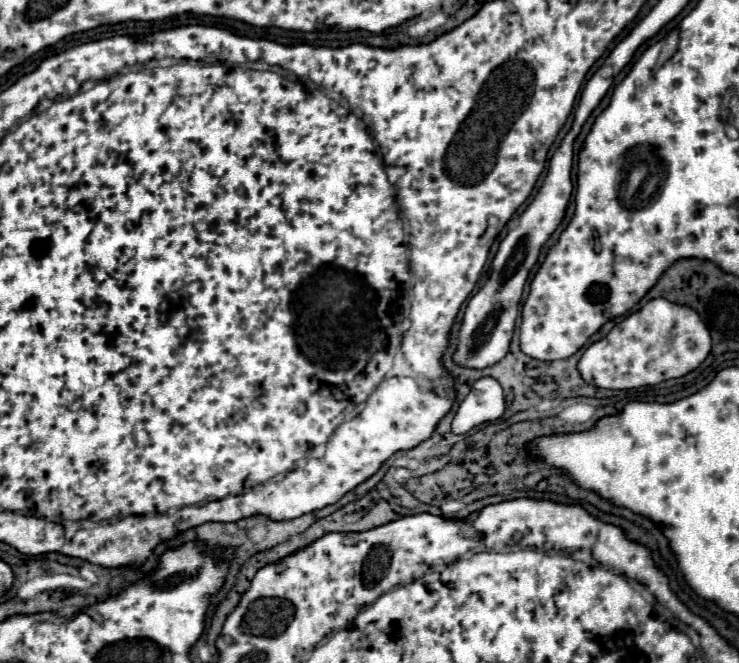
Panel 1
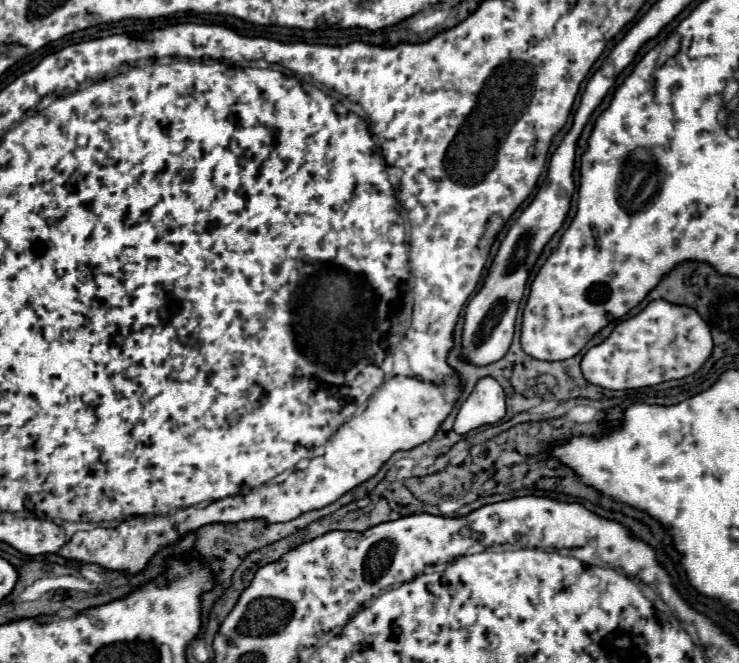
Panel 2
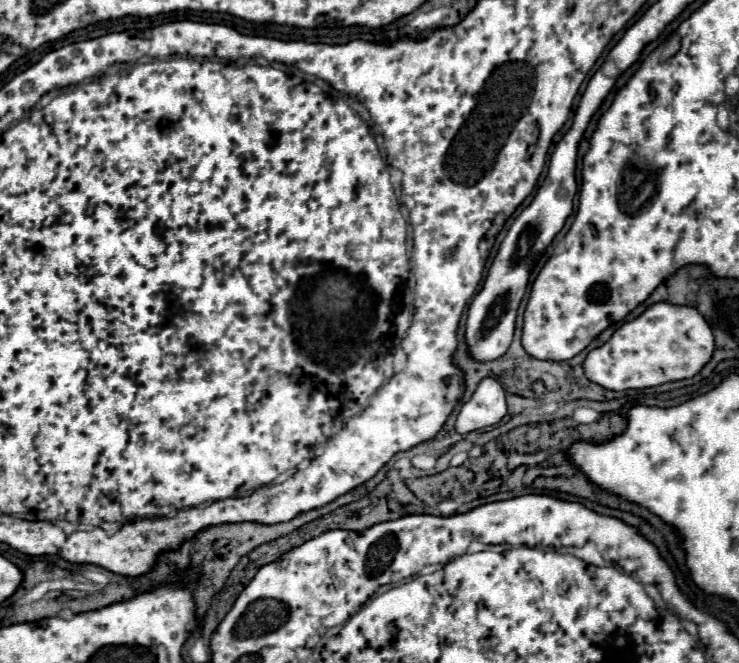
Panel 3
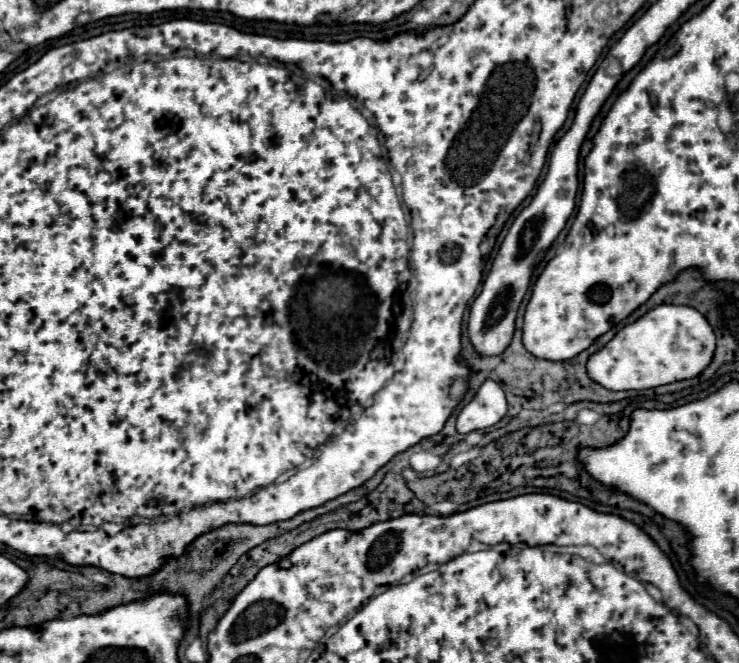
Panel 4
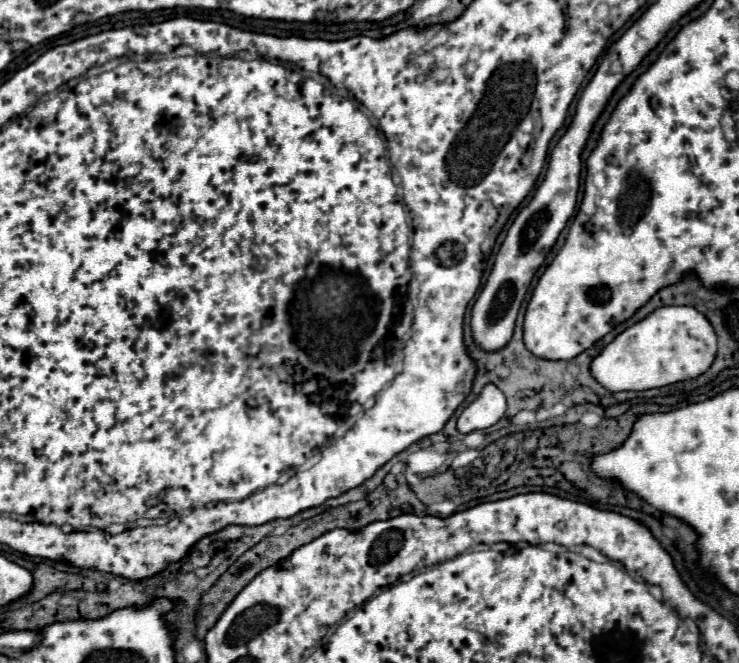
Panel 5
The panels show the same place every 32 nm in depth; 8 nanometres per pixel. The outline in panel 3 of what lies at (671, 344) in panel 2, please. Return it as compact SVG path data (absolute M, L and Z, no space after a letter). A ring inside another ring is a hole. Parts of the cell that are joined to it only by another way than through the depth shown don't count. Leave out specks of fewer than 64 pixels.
M658 302L636 320L622 324L612 338L584 360L586 378L608 390L652 388L696 376L712 358L714 336L696 308Z

